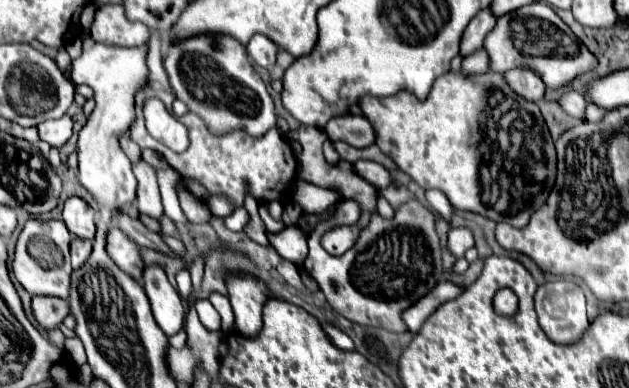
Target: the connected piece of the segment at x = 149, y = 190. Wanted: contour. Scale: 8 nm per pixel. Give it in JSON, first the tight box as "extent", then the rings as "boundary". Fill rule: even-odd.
{"extent":[132,159,164,219],"boundary":[[[140,159],[132,163],[132,171],[138,179],[138,197],[136,197],[138,211],[154,219],[160,219],[164,211],[162,211],[162,201],[160,201],[160,191],[158,191],[154,169],[144,159]]]}

